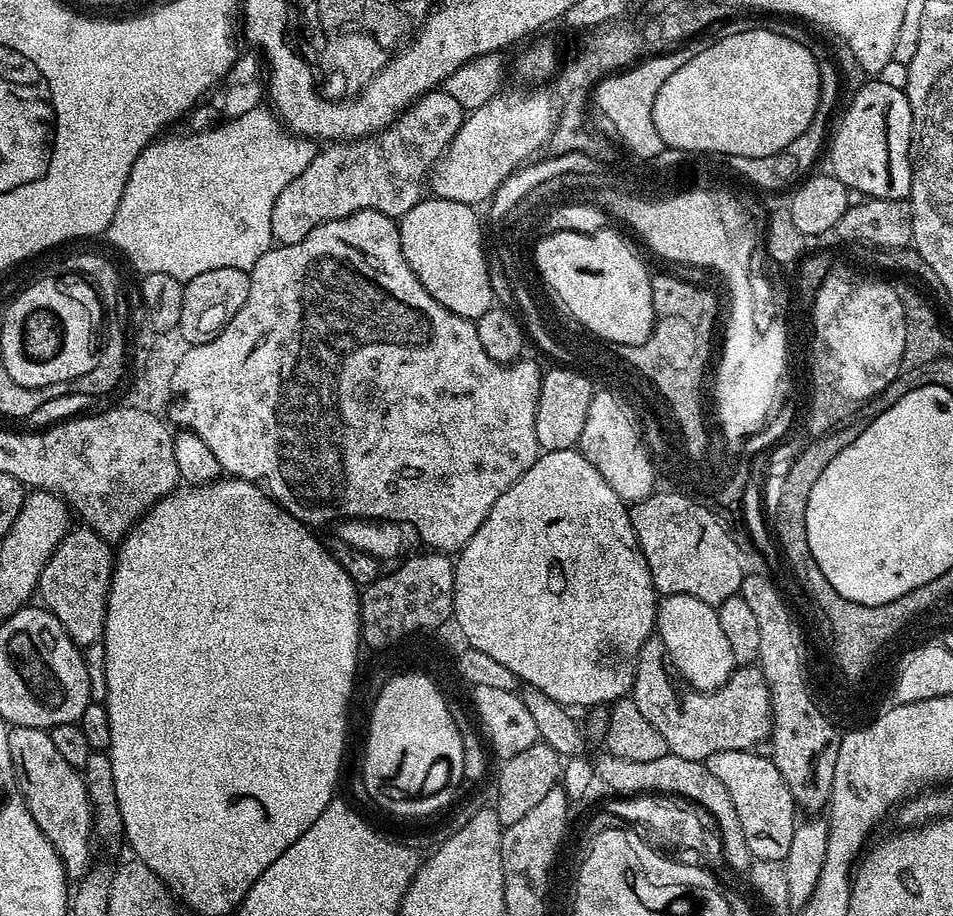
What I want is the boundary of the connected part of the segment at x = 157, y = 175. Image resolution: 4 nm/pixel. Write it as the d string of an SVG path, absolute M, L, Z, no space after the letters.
M268 106L247 111L241 117L225 119L223 123L217 128L196 132L193 136L186 137L185 140L161 139L159 142L153 142L134 162L134 166L130 170L130 178L126 182L126 190L122 190L118 210L108 227L106 239L118 251L124 252L125 258L137 268L137 273L170 274L170 278L183 282L198 274L206 274L206 270L222 270L223 268L251 270L254 262L258 262L258 258L262 258L262 254L266 254L269 248L273 247L270 214L274 210L274 202L278 202L278 194L282 194L282 190L286 190L286 186L290 186L290 182L294 182L294 178L298 178L298 174L302 174L302 170L306 170L306 166L310 166L310 162L316 157L318 151L317 141L312 138L297 138L293 133L287 131L278 119L277 113Z

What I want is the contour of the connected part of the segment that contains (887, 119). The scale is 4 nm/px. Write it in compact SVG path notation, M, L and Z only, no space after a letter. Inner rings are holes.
M869 79L843 109L840 129L830 140L830 172L861 197L902 200L911 194L912 111L907 91L880 79Z

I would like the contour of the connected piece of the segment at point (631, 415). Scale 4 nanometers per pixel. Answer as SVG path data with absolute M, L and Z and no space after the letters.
M593 391L590 410L586 413L586 426L578 451L610 482L610 490L625 502L645 500L657 491L658 468L645 439L645 429L641 425L639 411L625 397L616 392Z

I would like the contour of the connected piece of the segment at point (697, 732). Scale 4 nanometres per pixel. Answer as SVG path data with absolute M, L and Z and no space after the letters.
M655 634L648 637L636 659L636 673L630 699L634 706L666 738L669 753L678 758L690 758L706 762L710 754L718 754L718 750L742 750L743 752L755 749L769 739L772 730L772 695L768 683L759 667L740 666L733 671L732 676L720 688L713 692L698 692L695 688L684 683L678 675L672 660L668 657L666 646L662 638Z

